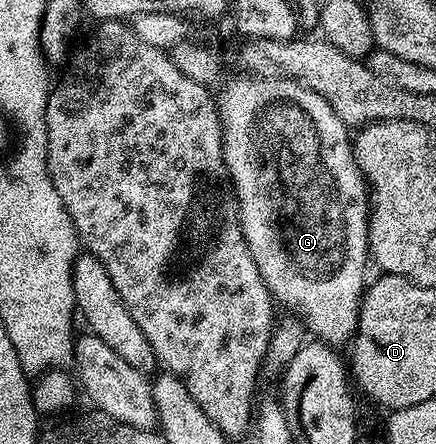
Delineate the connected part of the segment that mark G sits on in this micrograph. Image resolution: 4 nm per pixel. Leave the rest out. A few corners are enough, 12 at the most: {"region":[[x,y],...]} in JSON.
{"region":[[289,76],[218,93],[246,247],[313,338],[360,324],[349,126]]}

